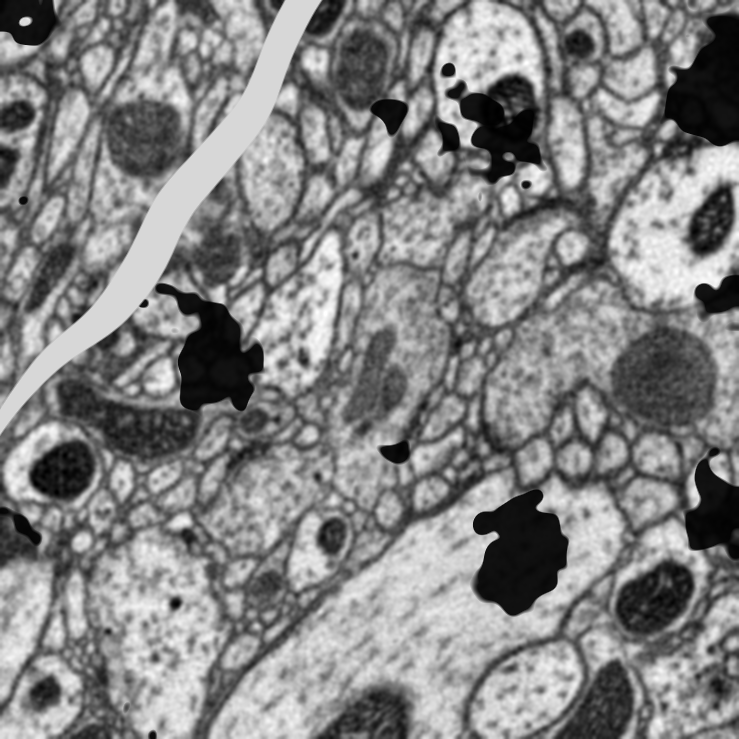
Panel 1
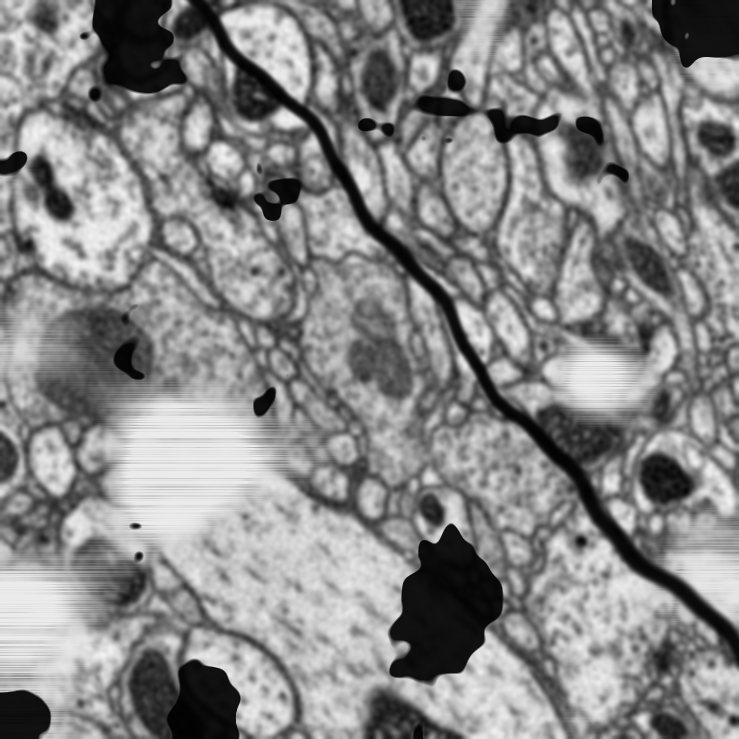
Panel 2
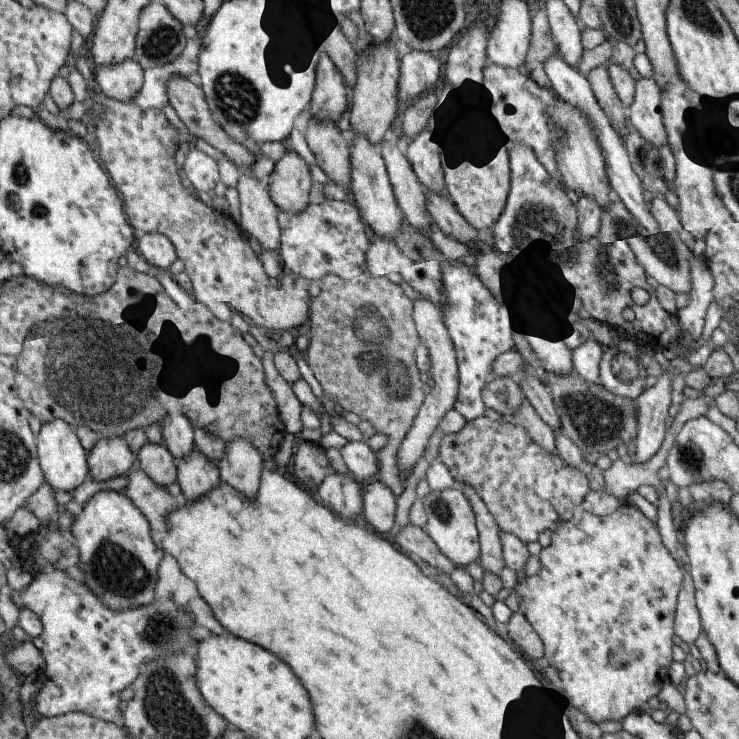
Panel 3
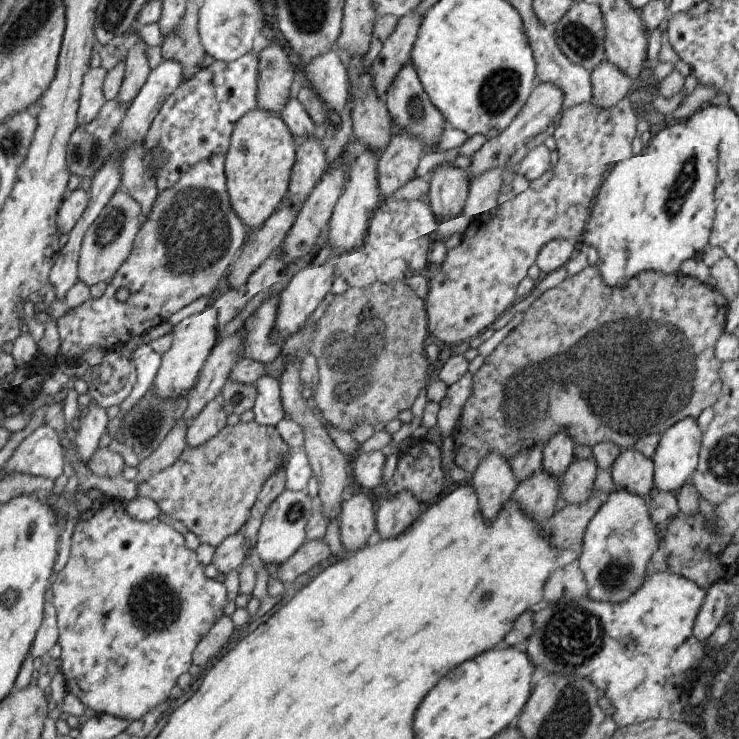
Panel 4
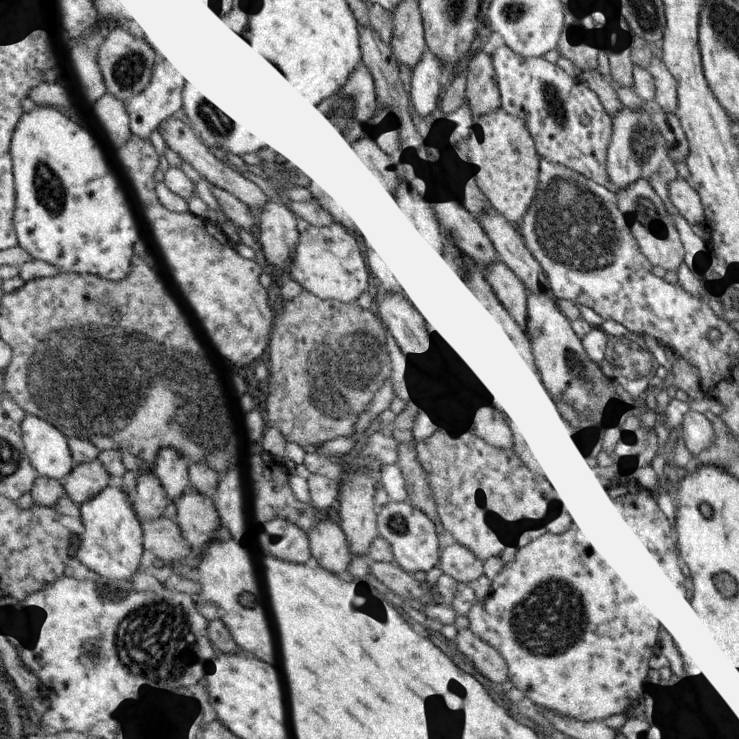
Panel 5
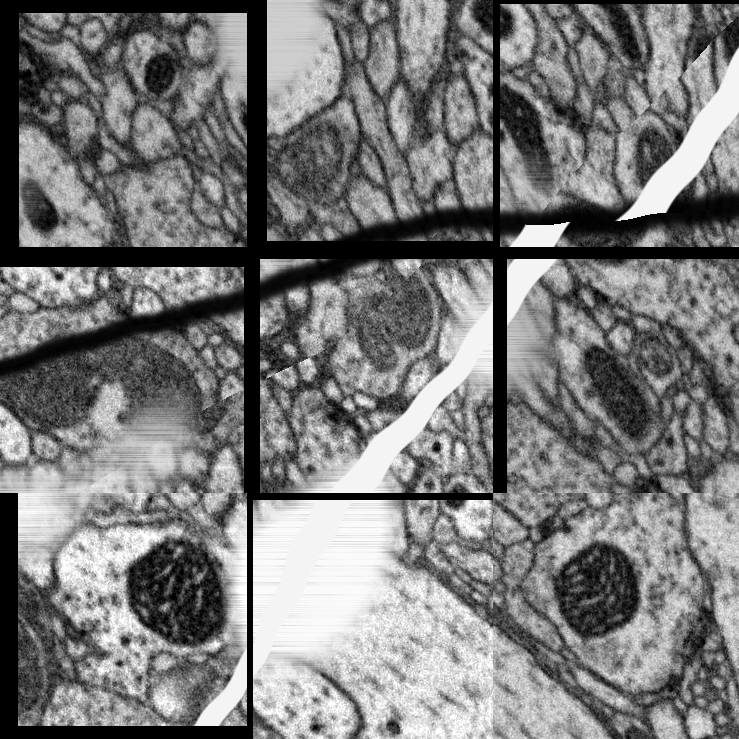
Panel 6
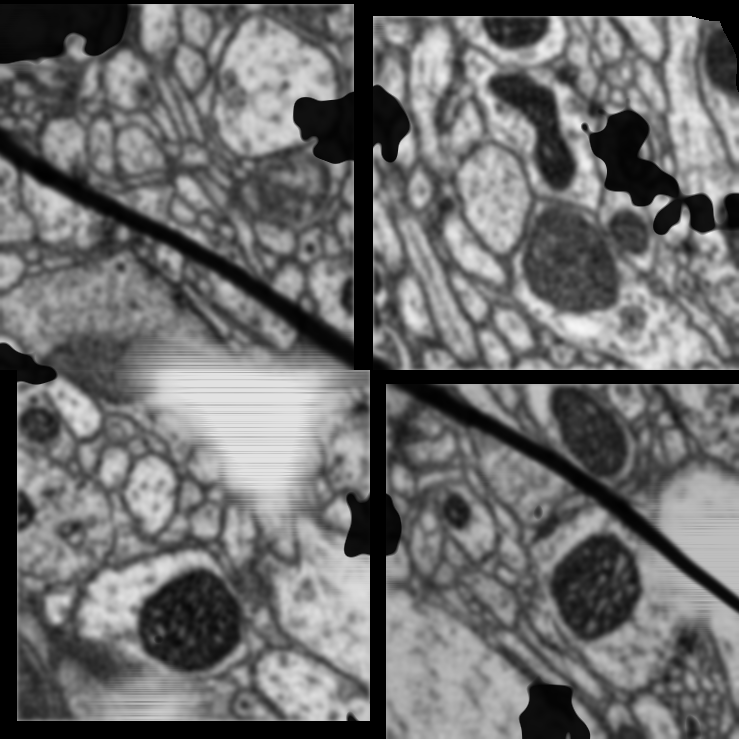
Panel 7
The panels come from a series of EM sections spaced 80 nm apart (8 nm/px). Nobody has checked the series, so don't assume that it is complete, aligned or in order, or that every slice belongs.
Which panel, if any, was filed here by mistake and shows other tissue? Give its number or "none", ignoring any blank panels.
none

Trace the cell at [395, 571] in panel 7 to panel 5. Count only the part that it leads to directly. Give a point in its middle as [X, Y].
[329, 549]

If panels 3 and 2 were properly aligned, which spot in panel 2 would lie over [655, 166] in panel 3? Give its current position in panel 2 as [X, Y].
[660, 171]

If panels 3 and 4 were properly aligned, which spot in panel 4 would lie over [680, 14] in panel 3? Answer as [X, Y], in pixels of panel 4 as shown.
[58, 8]

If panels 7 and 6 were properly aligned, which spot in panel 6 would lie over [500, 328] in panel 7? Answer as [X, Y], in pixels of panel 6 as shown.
[547, 285]

